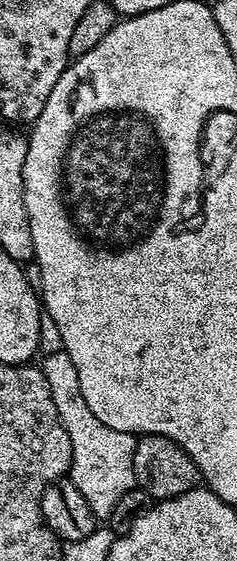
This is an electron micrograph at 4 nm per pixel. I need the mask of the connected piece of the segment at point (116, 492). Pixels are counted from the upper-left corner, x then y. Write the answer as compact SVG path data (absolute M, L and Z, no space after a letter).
M60 350L45 356L40 366L48 381L48 389L52 389L56 413L60 413L60 421L64 429L68 429L68 437L72 441L72 461L68 472L70 483L80 489L95 520L109 520L120 497L136 487L133 450L136 449L138 440L128 433L120 433L120 429L104 425L104 421L100 421L96 413L88 409L88 401L84 401L84 393L80 393L80 381L76 381L76 365L72 365L72 357L68 357L66 351Z

